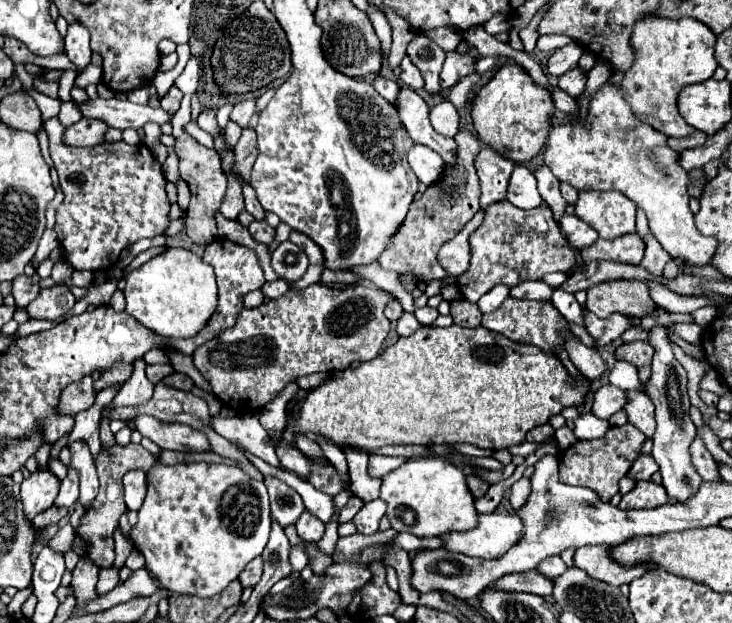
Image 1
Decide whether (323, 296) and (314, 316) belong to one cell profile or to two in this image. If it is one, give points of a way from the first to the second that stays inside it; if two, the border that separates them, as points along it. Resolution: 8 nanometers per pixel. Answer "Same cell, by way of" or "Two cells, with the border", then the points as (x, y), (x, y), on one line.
Same cell, by way of (322, 307)

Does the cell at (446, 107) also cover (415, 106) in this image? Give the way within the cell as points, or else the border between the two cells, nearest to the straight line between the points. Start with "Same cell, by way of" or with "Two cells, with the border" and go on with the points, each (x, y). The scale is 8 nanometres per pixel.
Two cells, with the border (429, 110), (429, 117), (432, 126), (440, 134), (442, 134), (442, 136), (454, 137)

